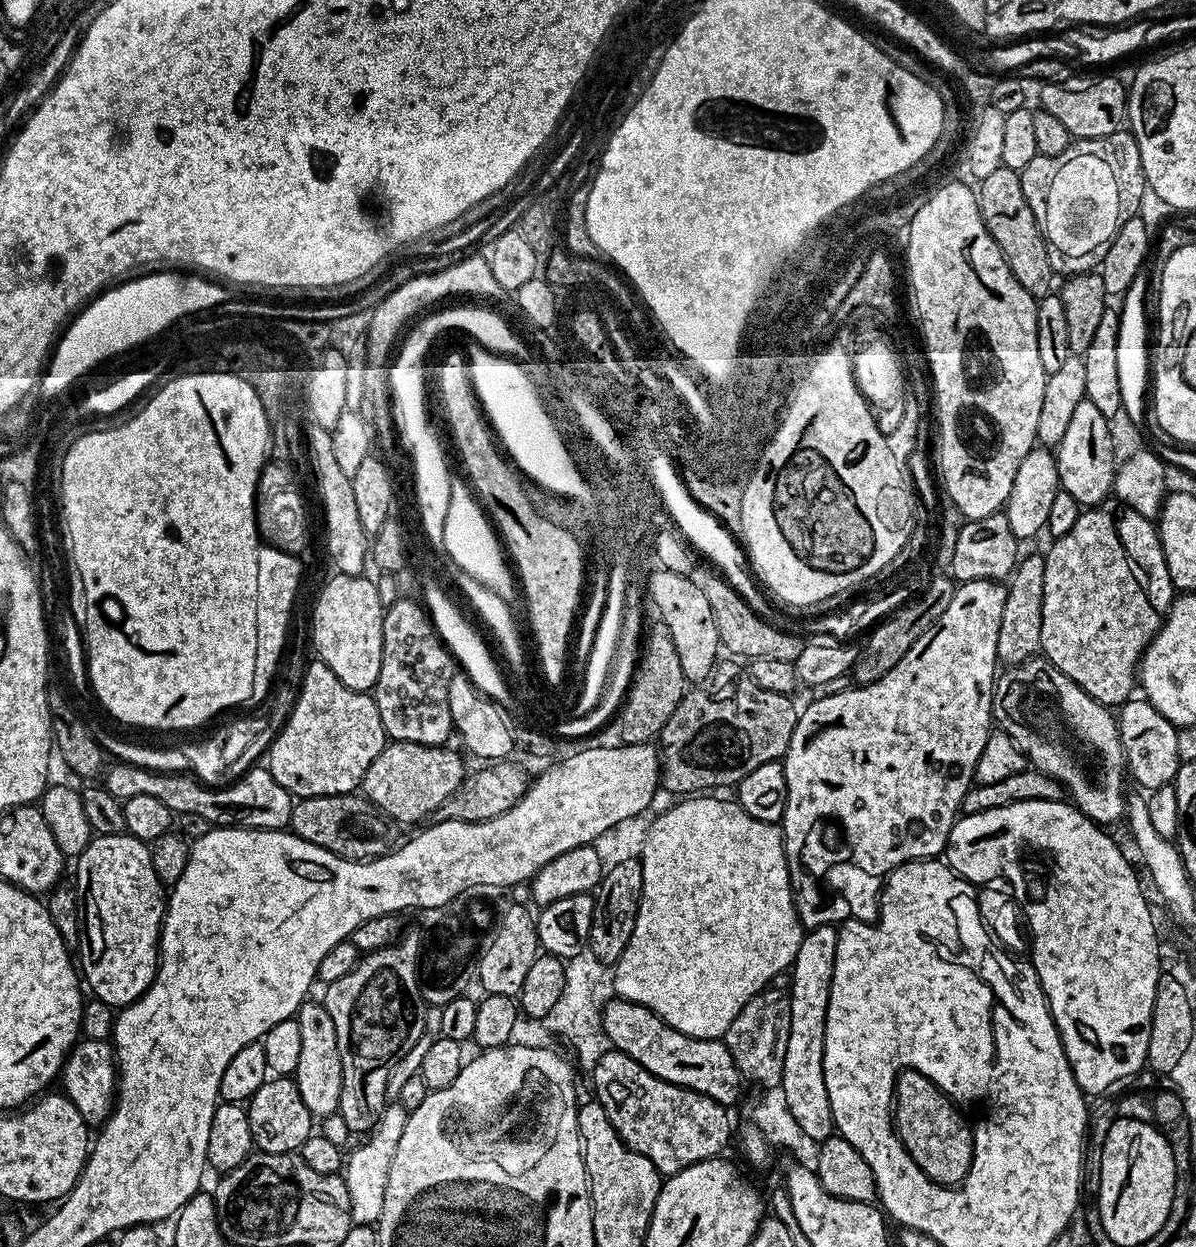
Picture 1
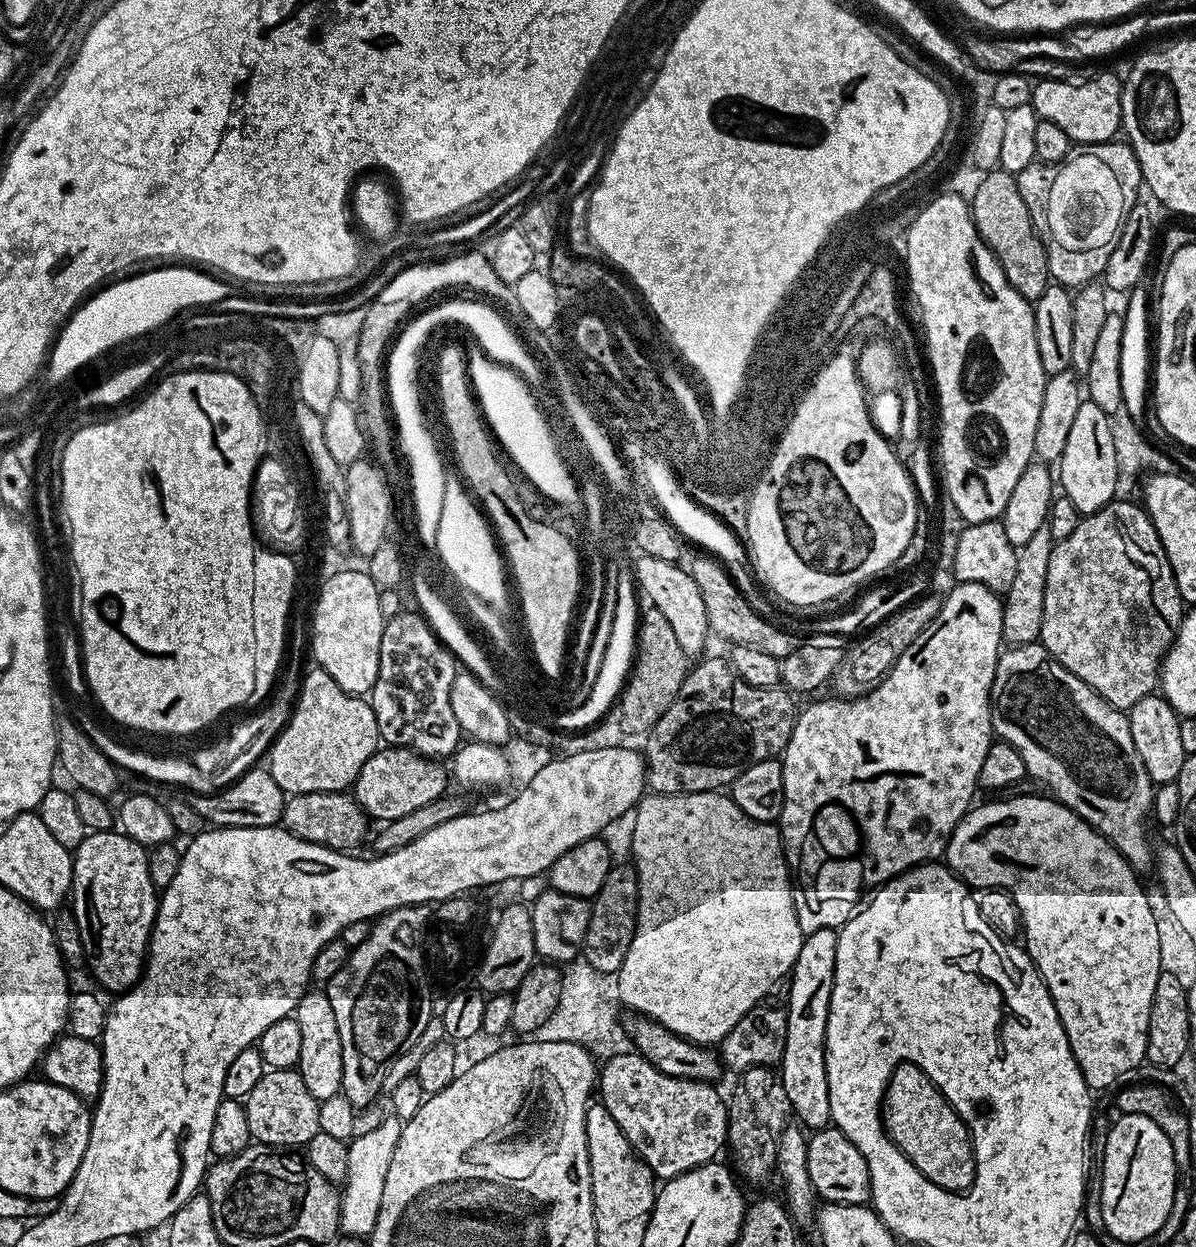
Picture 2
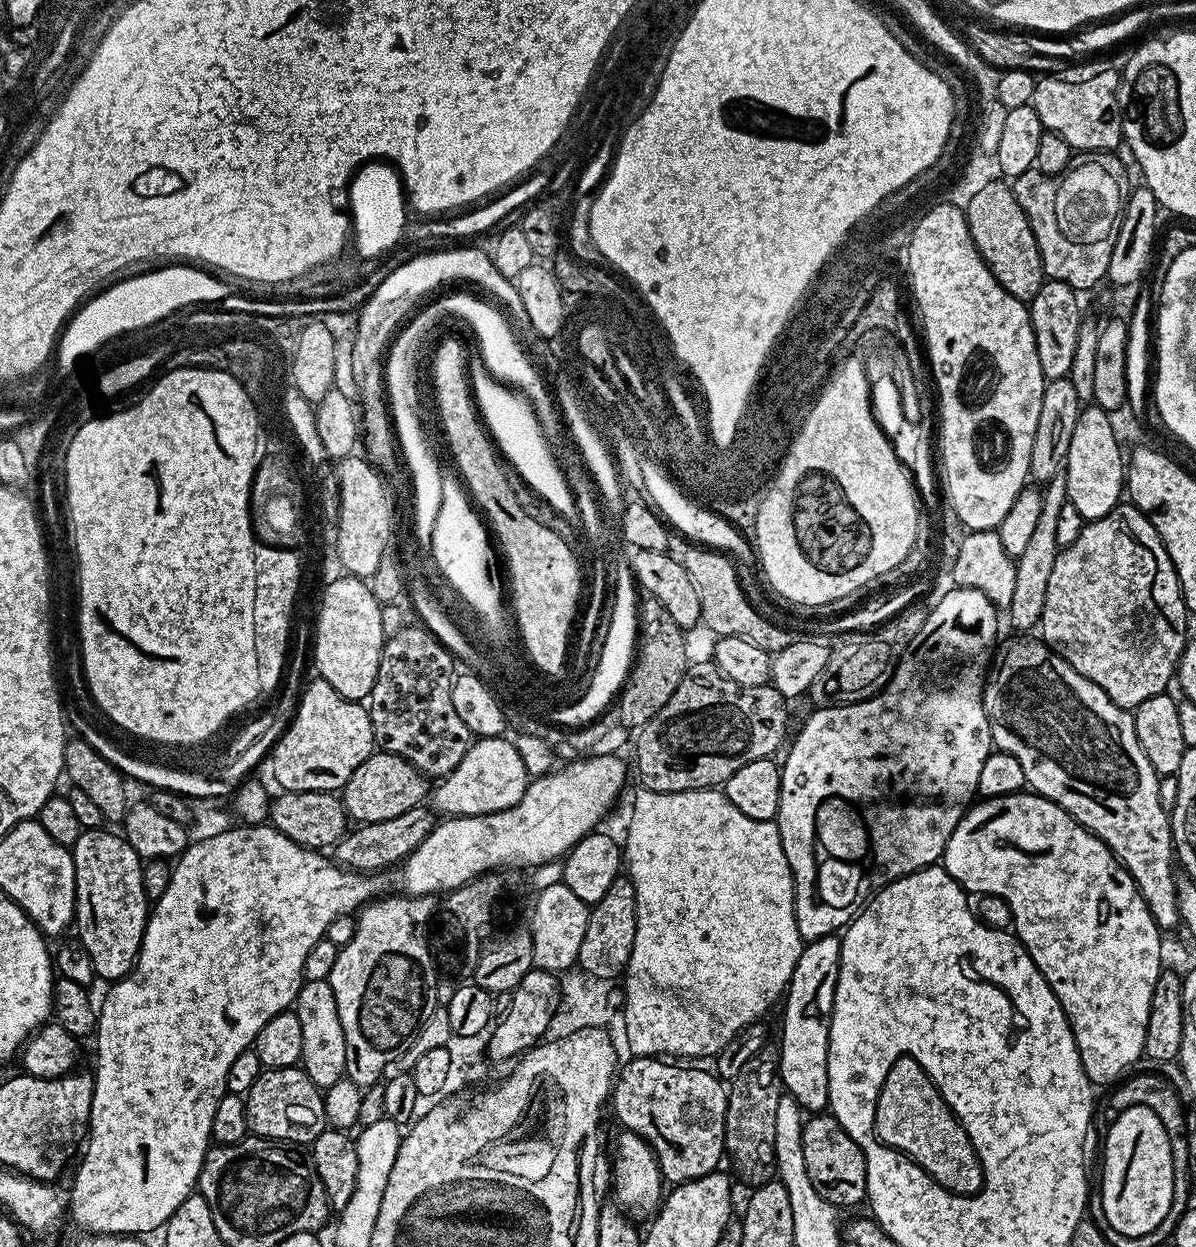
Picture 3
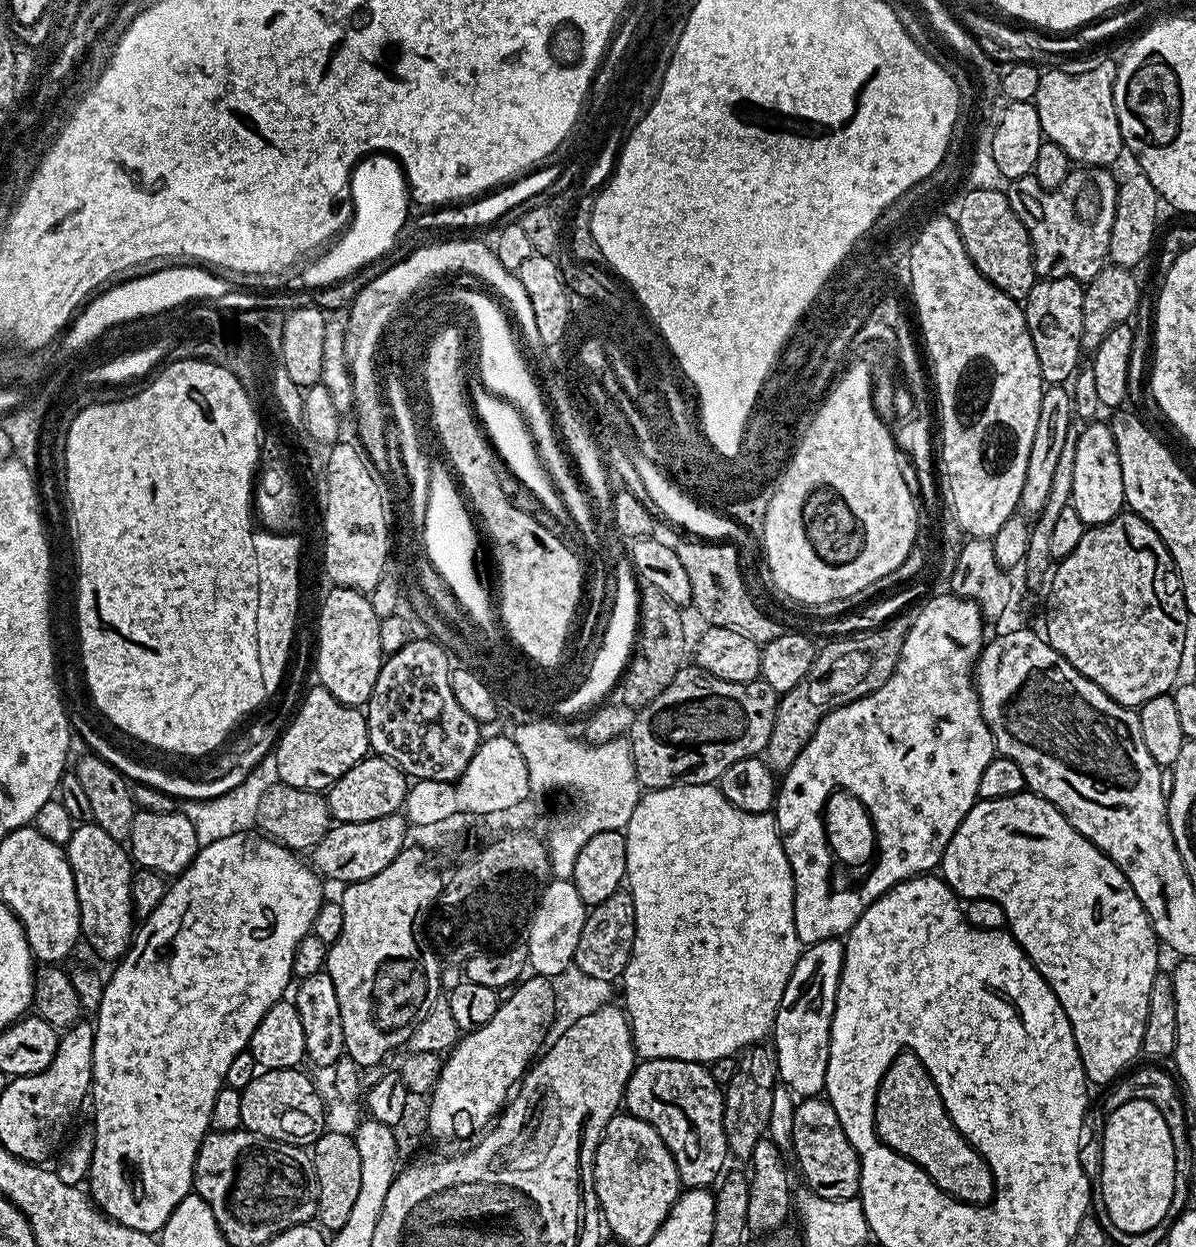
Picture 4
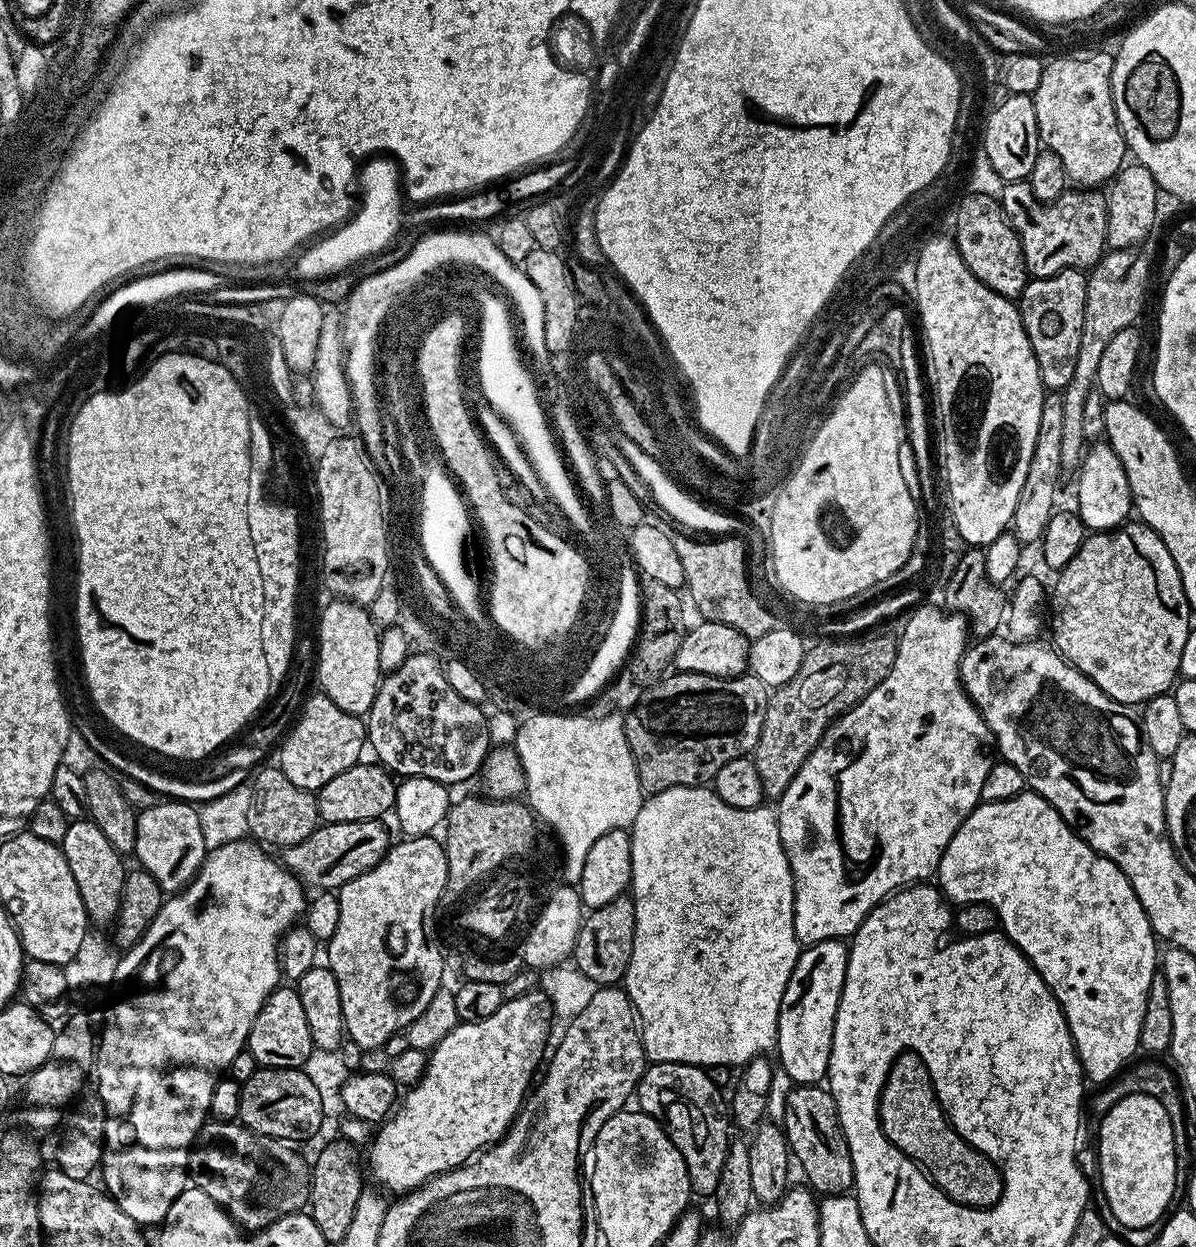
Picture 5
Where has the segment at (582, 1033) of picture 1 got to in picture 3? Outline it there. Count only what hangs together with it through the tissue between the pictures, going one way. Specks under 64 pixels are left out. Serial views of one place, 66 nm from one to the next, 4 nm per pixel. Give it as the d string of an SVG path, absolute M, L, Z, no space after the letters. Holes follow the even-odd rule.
M569 970L563 973L560 980L560 1005L554 1018L550 1018L547 1039L566 1038L570 1034L578 1034L578 1030L586 1030L587 1028L607 1029L617 1053L620 1056L629 1053L626 1022L617 985L611 980L603 980L581 970Z

